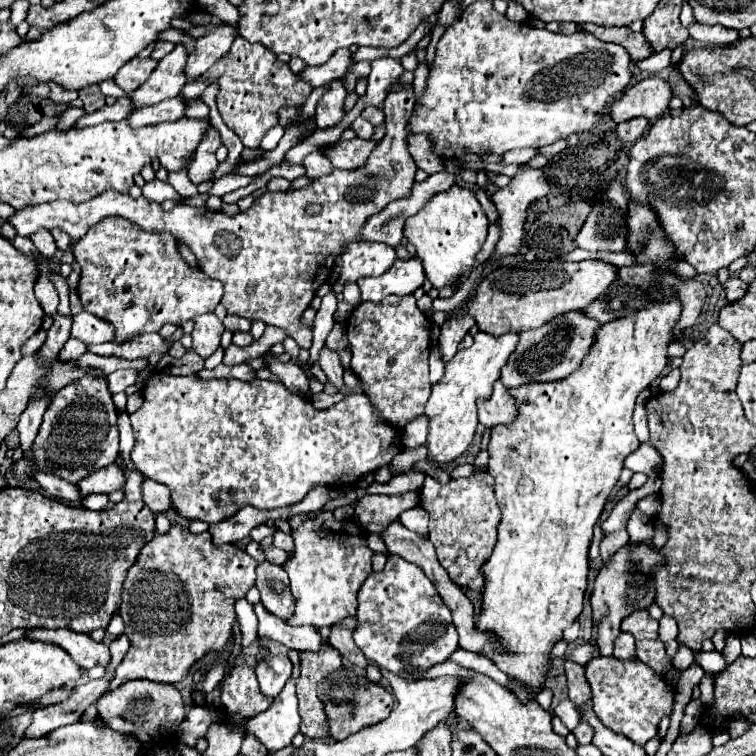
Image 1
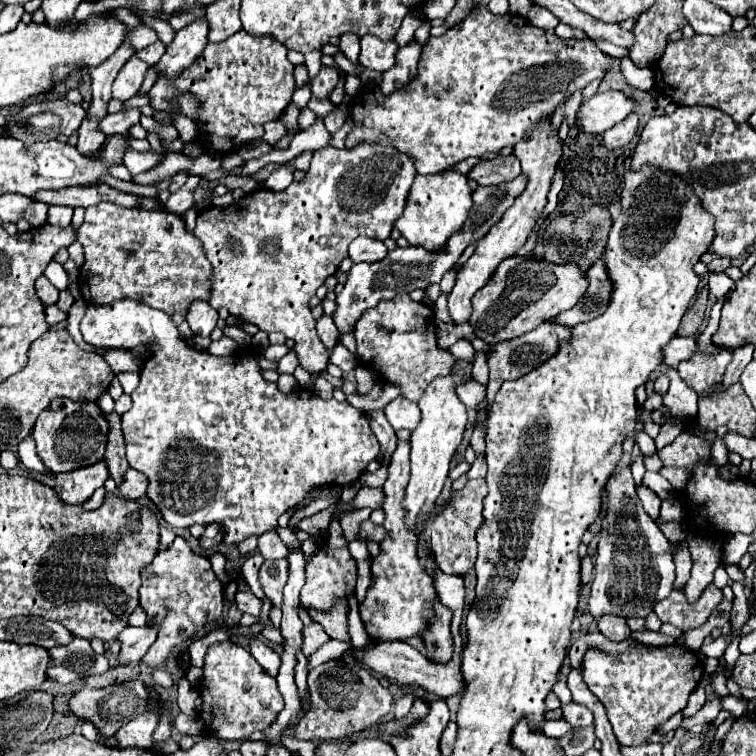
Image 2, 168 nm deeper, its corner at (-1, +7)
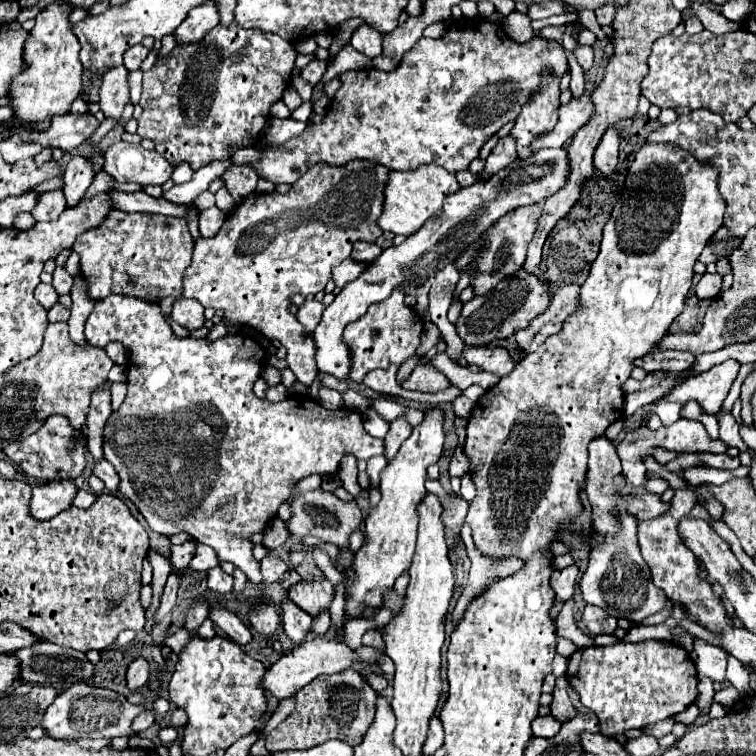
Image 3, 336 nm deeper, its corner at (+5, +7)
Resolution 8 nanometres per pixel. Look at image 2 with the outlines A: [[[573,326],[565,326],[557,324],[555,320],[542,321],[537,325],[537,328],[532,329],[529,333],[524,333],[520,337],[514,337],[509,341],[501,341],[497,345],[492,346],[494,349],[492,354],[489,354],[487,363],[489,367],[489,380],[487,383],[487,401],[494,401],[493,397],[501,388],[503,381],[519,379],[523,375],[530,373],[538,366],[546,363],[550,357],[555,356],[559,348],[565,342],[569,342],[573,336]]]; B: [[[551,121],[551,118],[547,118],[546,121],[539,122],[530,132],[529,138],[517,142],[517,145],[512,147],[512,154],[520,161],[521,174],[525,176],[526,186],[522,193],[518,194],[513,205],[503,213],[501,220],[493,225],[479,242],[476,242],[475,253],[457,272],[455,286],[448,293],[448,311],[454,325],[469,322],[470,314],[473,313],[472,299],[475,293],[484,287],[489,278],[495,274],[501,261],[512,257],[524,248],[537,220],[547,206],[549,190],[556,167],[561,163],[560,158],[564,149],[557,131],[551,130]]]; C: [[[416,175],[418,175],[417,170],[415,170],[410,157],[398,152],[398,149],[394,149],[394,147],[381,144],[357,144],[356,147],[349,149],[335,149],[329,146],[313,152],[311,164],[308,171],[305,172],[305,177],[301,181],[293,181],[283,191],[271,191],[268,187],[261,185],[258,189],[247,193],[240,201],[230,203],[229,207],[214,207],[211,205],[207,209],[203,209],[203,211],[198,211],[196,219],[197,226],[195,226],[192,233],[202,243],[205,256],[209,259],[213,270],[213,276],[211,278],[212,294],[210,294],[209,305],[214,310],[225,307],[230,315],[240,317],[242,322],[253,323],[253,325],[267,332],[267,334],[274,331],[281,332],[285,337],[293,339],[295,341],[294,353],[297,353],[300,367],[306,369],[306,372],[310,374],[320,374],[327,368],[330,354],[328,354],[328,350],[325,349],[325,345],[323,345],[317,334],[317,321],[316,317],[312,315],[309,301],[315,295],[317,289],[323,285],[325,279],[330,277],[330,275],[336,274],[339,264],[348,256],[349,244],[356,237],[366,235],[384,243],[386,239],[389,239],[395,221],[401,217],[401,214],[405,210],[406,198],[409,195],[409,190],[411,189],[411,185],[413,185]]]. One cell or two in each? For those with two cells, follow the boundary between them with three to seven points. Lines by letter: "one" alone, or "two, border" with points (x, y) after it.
A: one
B: one
C: one

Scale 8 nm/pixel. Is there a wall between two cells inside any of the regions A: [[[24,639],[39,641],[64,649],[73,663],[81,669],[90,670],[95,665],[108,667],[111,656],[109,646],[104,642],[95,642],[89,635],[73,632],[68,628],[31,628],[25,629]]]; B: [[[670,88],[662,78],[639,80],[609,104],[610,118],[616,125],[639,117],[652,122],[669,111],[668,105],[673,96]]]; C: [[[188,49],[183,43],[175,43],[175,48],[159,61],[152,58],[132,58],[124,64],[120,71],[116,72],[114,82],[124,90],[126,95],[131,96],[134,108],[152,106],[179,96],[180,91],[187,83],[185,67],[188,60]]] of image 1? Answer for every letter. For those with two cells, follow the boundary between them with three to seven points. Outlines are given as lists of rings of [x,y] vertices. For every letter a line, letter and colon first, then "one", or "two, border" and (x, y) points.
A: one
B: one
C: two, border (158, 61), (148, 77), (129, 95)

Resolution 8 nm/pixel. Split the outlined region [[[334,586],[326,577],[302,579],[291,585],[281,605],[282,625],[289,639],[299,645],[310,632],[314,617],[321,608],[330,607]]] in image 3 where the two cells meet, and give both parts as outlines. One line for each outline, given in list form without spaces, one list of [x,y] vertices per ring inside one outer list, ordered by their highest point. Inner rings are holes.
[[[324,576],[302,579],[289,587],[287,596],[295,605],[314,618],[321,608],[330,607],[334,599],[334,586]]]
[[[289,596],[285,597],[282,602],[281,611],[284,632],[295,644],[302,644],[305,641],[305,635],[310,632],[314,618],[298,607],[298,605],[295,605],[289,599]]]

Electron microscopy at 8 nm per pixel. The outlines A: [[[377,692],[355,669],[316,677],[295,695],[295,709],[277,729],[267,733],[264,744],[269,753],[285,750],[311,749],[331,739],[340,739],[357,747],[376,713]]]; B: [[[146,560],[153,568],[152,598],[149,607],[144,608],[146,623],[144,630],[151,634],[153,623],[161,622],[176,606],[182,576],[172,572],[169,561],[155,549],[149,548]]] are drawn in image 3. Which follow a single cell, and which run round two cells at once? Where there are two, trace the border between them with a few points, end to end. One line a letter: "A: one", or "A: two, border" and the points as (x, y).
A: one
B: two, border (172, 572), (166, 579), (160, 596), (159, 606), (152, 618), (153, 622)

